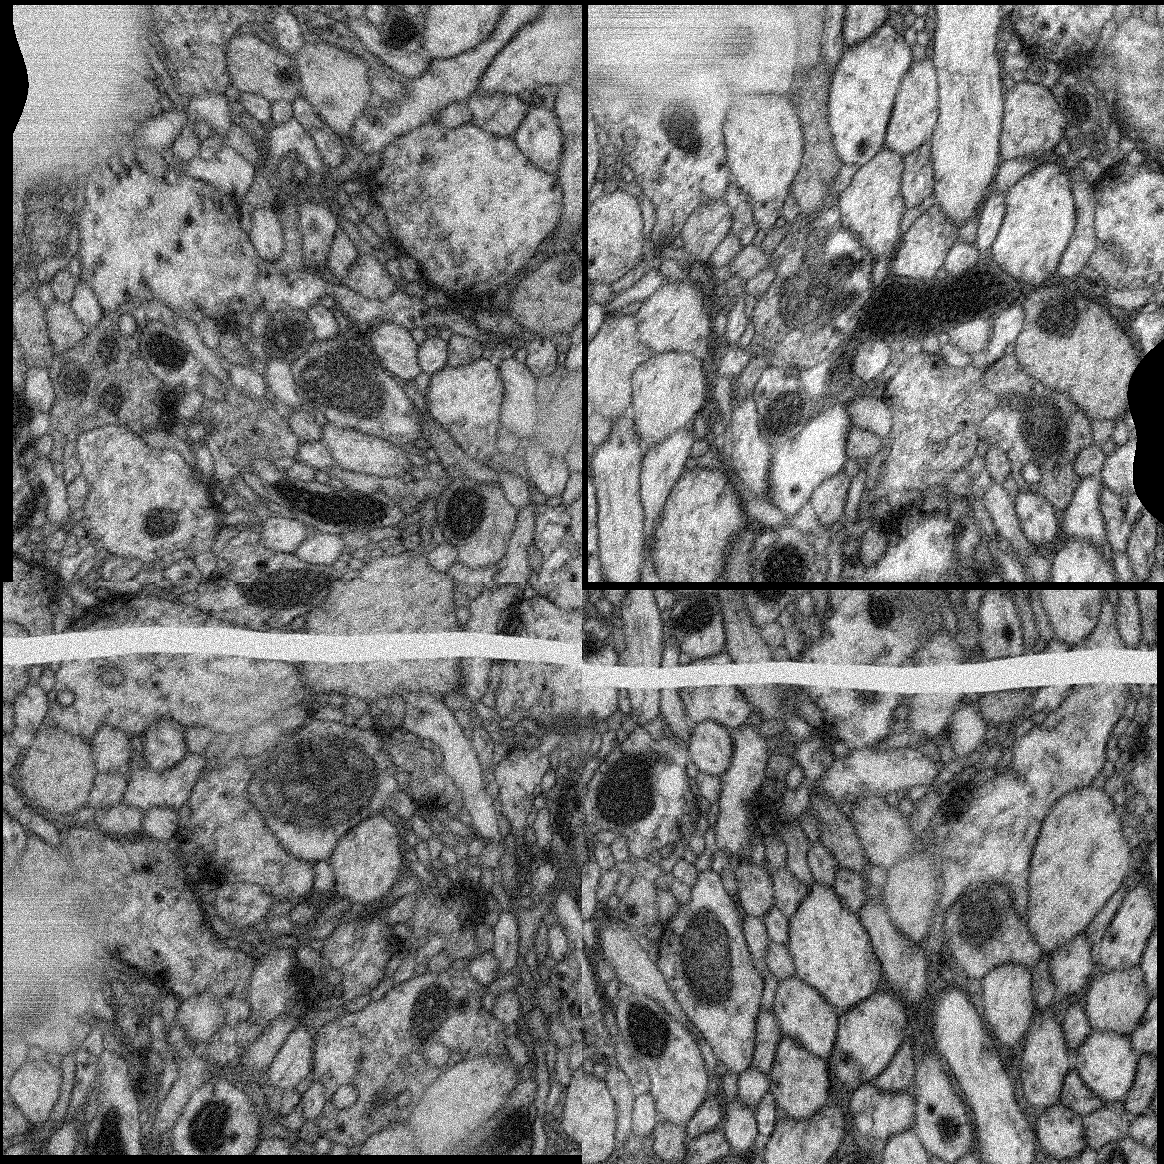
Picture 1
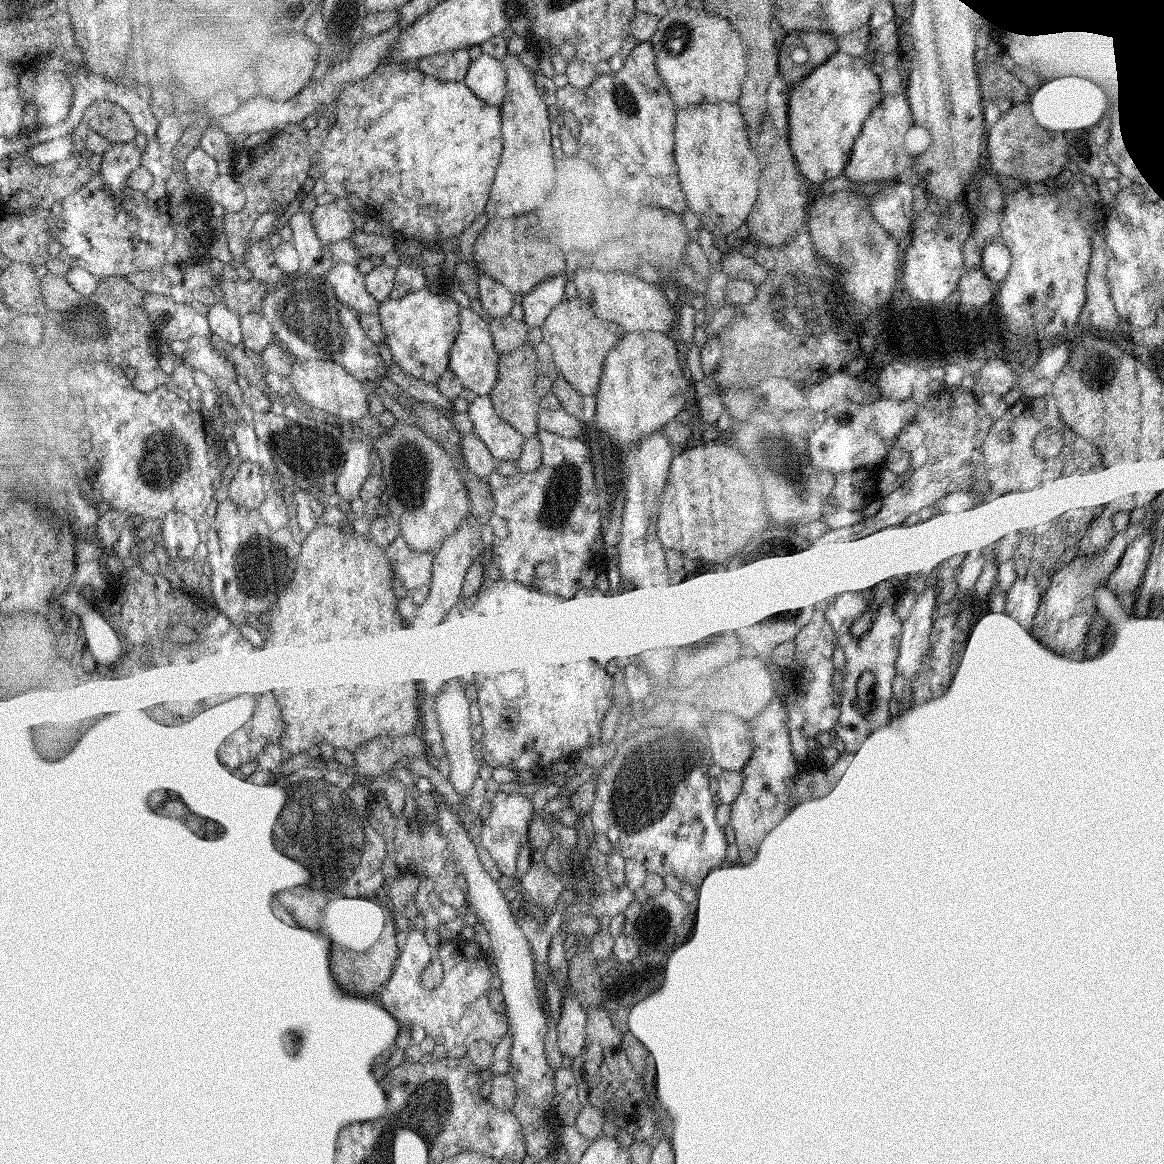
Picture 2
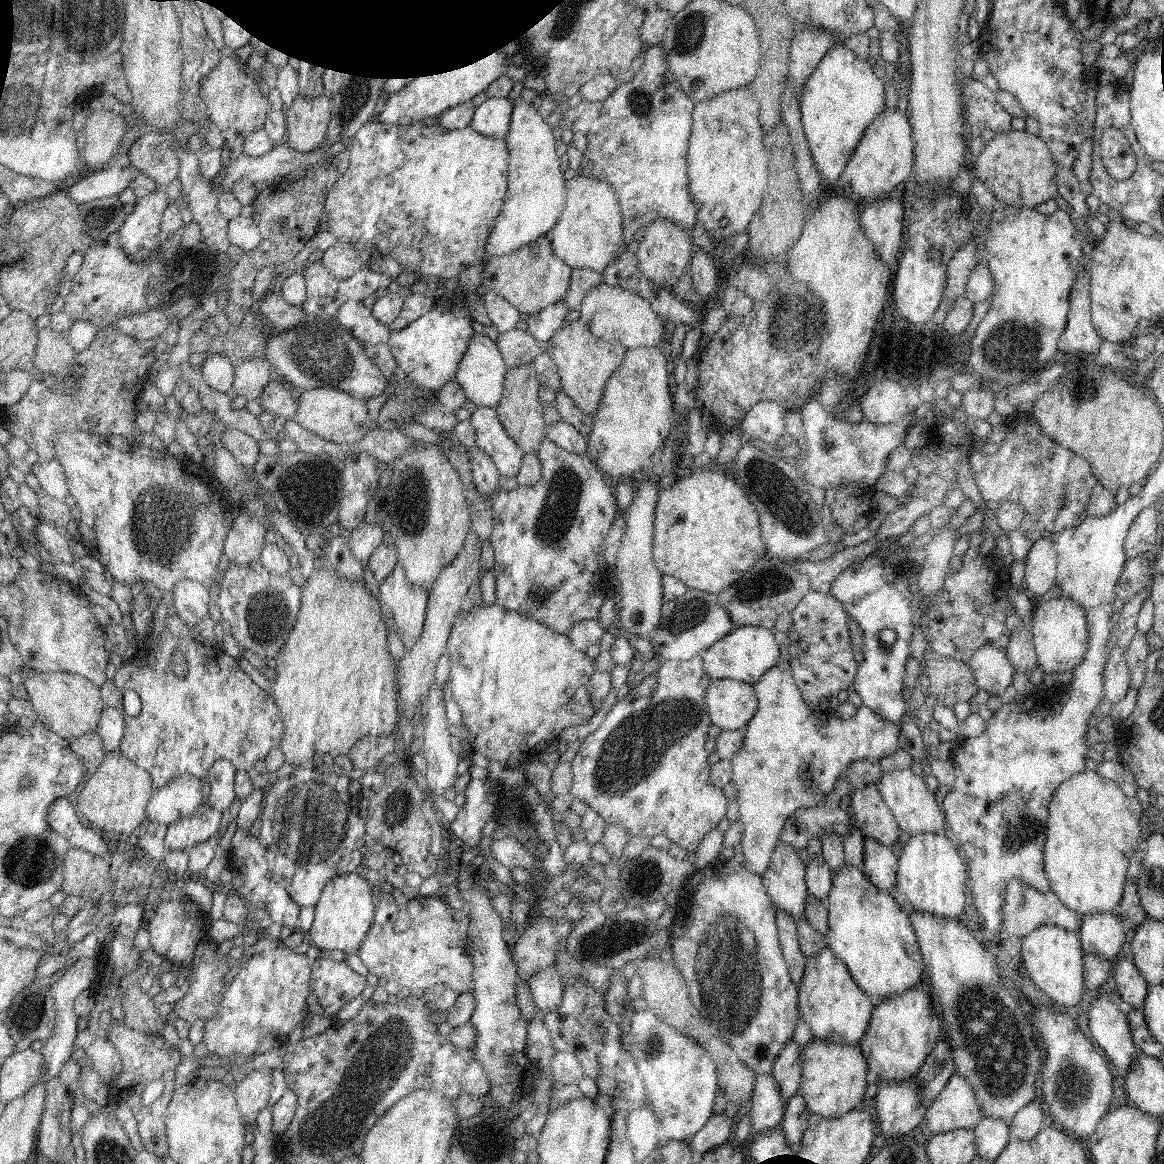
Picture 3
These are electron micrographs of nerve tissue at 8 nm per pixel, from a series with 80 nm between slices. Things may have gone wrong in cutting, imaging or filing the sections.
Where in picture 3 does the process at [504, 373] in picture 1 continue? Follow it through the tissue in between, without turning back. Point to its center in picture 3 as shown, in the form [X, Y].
[481, 374]

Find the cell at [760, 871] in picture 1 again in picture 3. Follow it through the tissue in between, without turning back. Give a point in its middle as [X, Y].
[785, 882]

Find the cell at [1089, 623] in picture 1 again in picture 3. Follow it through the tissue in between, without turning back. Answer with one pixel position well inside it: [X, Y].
[1060, 634]

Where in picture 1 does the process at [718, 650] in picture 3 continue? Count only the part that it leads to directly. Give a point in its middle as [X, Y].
[715, 697]

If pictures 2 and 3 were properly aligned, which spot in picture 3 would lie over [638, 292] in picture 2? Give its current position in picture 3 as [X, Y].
[638, 305]

